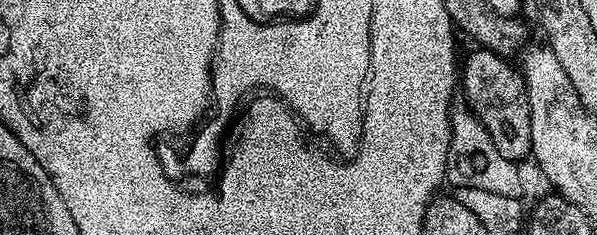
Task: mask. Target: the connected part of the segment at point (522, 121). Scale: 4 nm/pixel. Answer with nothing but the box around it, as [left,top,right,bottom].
[463,48,532,163]

